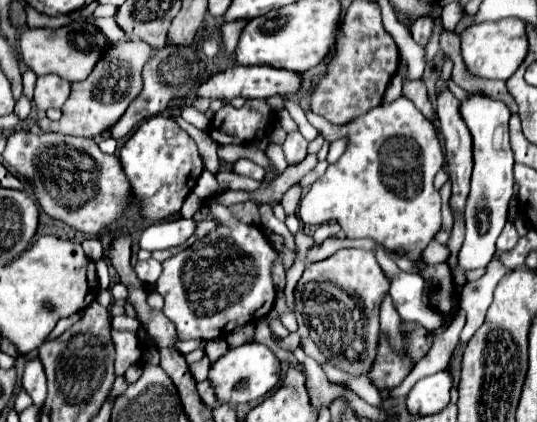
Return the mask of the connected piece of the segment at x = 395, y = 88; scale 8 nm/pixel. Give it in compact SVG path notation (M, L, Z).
M399 75L393 76L386 91L383 95L381 103L390 103L402 95L402 79Z

